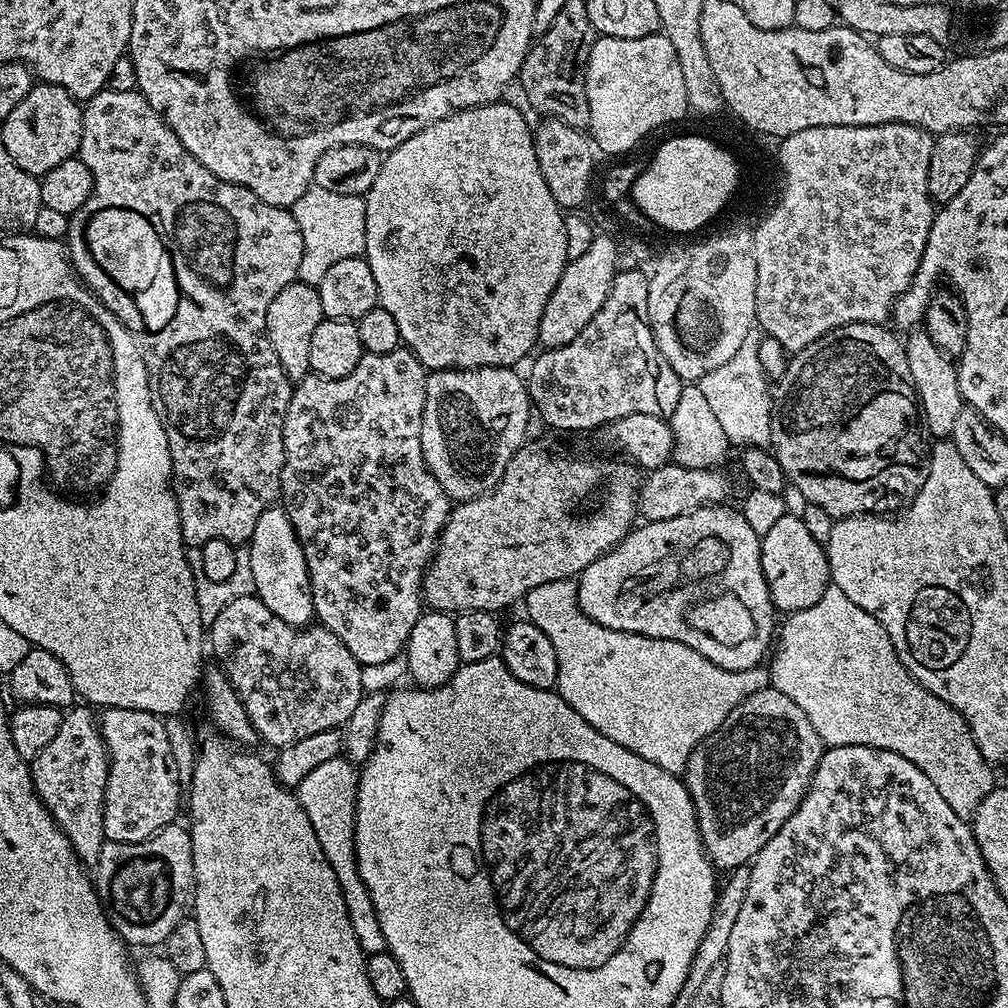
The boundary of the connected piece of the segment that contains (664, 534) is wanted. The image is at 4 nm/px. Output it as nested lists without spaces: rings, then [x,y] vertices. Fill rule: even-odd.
[[[727,503],[706,504],[678,518],[633,527],[613,548],[580,571],[575,581],[580,609],[610,630],[682,642],[724,670],[759,665],[774,640],[774,609],[760,561],[762,538],[750,528],[740,510],[728,507]]]

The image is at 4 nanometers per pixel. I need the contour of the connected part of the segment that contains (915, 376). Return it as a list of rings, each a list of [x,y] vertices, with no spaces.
[[[912,330],[907,333],[904,349],[908,359],[910,380],[916,390],[922,424],[927,435],[932,438],[951,437],[954,418],[958,416],[962,407],[960,387],[956,377],[957,365],[945,352],[938,350],[938,346],[934,346],[934,342],[930,342],[930,338],[922,330]]]

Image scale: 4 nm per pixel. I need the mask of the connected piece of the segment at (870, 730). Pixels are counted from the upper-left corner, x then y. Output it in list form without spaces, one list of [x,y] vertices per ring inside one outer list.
[[[829,586],[818,598],[818,602],[814,602],[812,606],[806,606],[804,610],[791,613],[785,620],[788,621],[781,628],[779,625],[778,635],[774,640],[774,651],[771,653],[773,656],[772,668],[770,667],[770,684],[782,694],[786,694],[786,698],[793,700],[802,709],[802,714],[806,714],[806,718],[810,718],[810,726],[814,726],[818,738],[825,746],[837,748],[838,746],[862,746],[864,744],[867,748],[881,748],[890,750],[894,754],[902,754],[902,758],[914,762],[914,766],[918,766],[918,770],[922,770],[922,774],[926,774],[926,778],[930,778],[930,782],[934,782],[938,794],[942,794],[942,798],[946,798],[947,804],[962,817],[967,817],[985,793],[992,791],[994,781],[992,781],[992,772],[988,769],[991,768],[989,761],[982,758],[968,729],[968,721],[964,719],[962,713],[954,710],[952,704],[942,702],[942,698],[930,694],[930,690],[921,686],[920,682],[913,678],[912,673],[906,670],[906,666],[898,658],[896,647],[890,642],[890,634],[886,630],[882,630],[878,618],[866,614],[866,610],[862,606],[850,602],[850,598],[846,598],[846,594],[842,594],[842,590]]]

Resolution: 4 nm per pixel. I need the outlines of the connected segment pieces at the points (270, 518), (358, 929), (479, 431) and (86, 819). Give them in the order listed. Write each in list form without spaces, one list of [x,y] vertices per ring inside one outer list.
[[[283,507],[267,508],[254,526],[254,534],[247,545],[250,552],[250,569],[254,578],[254,595],[267,606],[282,622],[296,628],[311,625],[314,620],[310,574],[306,570],[306,558],[302,546],[294,534],[294,526]]]
[[[337,758],[314,766],[314,770],[310,770],[306,778],[302,778],[302,782],[294,791],[302,810],[306,810],[306,818],[310,818],[310,826],[314,826],[314,834],[318,834],[318,846],[322,846],[322,854],[326,854],[326,862],[330,862],[334,878],[338,878],[342,902],[346,902],[346,915],[350,917],[354,938],[358,938],[358,946],[364,951],[365,957],[369,957],[385,951],[386,938],[382,938],[382,928],[378,926],[374,902],[370,902],[370,894],[358,874],[356,865],[354,826],[357,779],[357,765],[347,758]]]
[[[515,367],[507,368],[438,368],[428,372],[426,378],[426,406],[422,410],[422,454],[426,458],[426,466],[438,478],[442,490],[446,493],[449,501],[463,502],[473,500],[495,486],[502,478],[510,458],[526,443],[528,432],[528,412],[530,416],[530,401],[528,398],[528,385],[525,377],[516,373]]]
[[[88,706],[76,707],[64,712],[58,734],[54,734],[42,754],[31,760],[30,767],[38,798],[66,834],[76,856],[82,862],[94,862],[106,843],[102,814],[108,781],[108,751],[100,736],[97,713]]]

